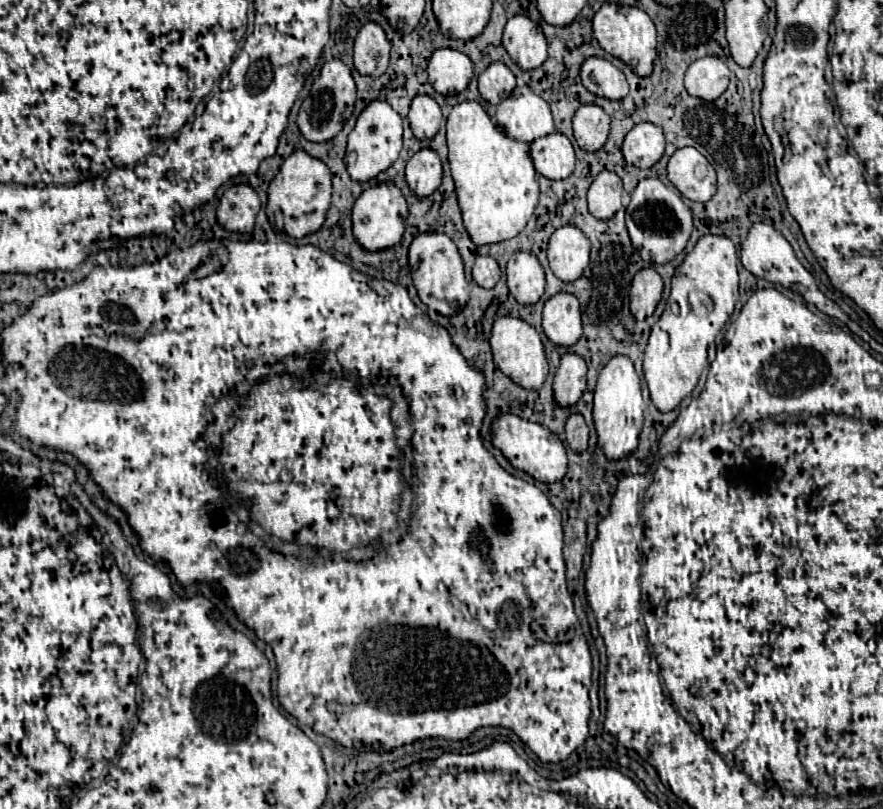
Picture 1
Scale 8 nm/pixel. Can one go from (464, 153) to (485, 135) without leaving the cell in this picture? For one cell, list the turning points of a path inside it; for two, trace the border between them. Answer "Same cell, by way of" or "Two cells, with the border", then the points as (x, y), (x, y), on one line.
Same cell, by way of (474, 143)

